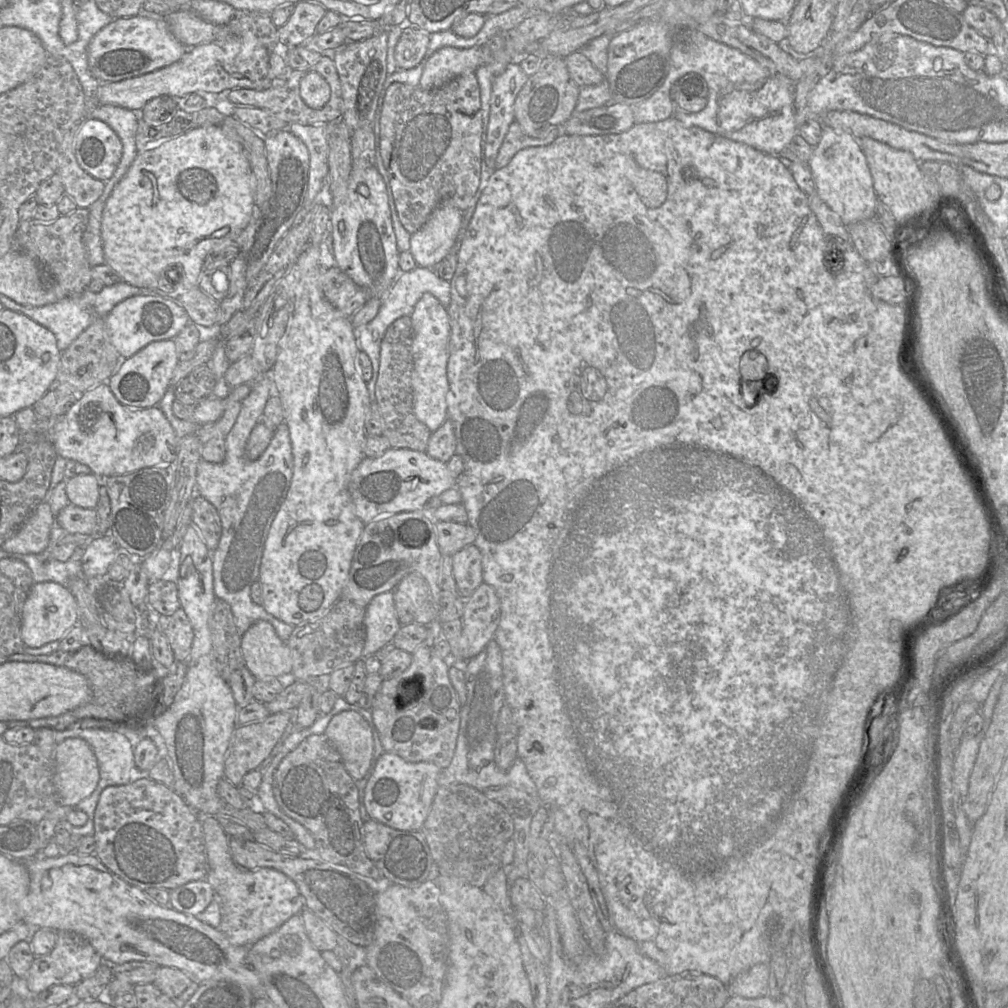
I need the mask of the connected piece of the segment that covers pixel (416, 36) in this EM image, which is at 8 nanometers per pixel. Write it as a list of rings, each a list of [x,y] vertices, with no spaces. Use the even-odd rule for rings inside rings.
[[[404,25],[399,41],[394,49],[394,59],[398,70],[416,67],[425,57],[430,34],[416,27]]]

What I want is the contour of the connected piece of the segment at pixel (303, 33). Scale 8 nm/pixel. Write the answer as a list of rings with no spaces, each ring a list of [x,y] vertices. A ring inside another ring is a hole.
[[[298,2],[289,20],[278,27],[279,42],[287,47],[302,45],[316,34],[316,27],[327,10],[320,4]]]

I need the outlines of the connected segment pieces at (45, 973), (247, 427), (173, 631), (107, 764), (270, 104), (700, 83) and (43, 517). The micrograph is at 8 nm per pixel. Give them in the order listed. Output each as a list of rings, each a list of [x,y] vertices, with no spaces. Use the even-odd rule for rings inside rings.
[[[56,931],[57,939],[53,950],[35,957],[26,976],[28,989],[38,994],[55,985],[76,985],[91,977],[104,963],[94,947],[82,936],[70,931]]]
[[[260,375],[252,384],[248,396],[241,401],[241,410],[235,424],[225,436],[226,455],[221,463],[201,459],[197,468],[197,493],[218,511],[222,533],[212,552],[213,587],[216,598],[226,601],[232,611],[235,625],[244,634],[254,623],[268,621],[285,641],[294,626],[268,614],[253,602],[251,587],[259,579],[260,565],[271,524],[288,492],[293,474],[293,454],[288,426],[279,424],[265,451],[255,460],[244,456],[251,431],[261,421],[267,400],[275,395],[269,375]]]
[[[181,608],[171,615],[161,615],[155,628],[167,638],[176,661],[185,661],[189,657],[194,633]]]
[[[77,728],[78,732],[75,732],[75,738],[81,738],[87,741],[91,746],[96,756],[100,779],[96,789],[93,793],[72,807],[72,810],[80,810],[88,815],[88,821],[84,826],[80,828],[71,825],[67,819],[62,819],[56,826],[57,828],[63,828],[70,835],[78,836],[94,836],[94,813],[100,798],[102,791],[109,786],[121,786],[130,784],[134,781],[131,780],[131,776],[135,771],[139,771],[135,764],[133,743],[123,733],[115,729],[100,729],[100,728]]]
[[[322,56],[320,61],[309,70],[293,70],[285,83],[274,83],[274,85],[265,90],[254,90],[248,88],[232,89],[228,92],[228,98],[233,104],[237,106],[255,107],[269,111],[274,116],[284,120],[289,124],[298,123],[304,126],[327,124],[333,121],[337,121],[343,116],[341,82],[335,63],[328,56]],[[310,71],[320,74],[327,81],[331,89],[331,96],[329,101],[323,108],[320,109],[312,109],[308,107],[300,95],[300,81]]]
[[[688,73],[673,84],[670,96],[676,109],[697,113],[707,105],[708,86],[699,74]]]
[[[43,501],[1,549],[19,554],[42,553],[49,546],[51,530],[56,524],[50,504]]]

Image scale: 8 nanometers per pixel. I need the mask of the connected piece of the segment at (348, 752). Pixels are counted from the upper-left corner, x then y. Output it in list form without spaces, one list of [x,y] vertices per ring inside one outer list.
[[[357,711],[334,716],[324,733],[340,753],[350,776],[358,781],[384,752],[377,731]]]

